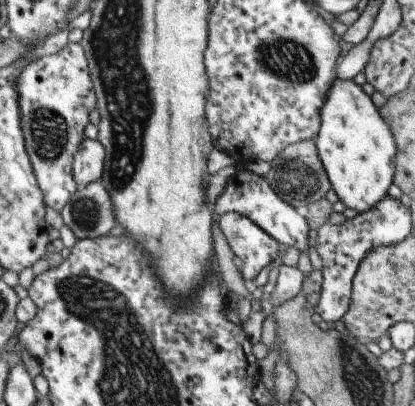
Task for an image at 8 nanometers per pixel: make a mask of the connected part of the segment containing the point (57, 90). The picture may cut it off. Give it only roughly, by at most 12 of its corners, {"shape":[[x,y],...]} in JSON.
{"shape":[[68,41],[17,77],[45,203],[80,188],[74,157],[96,110],[89,58]]}

